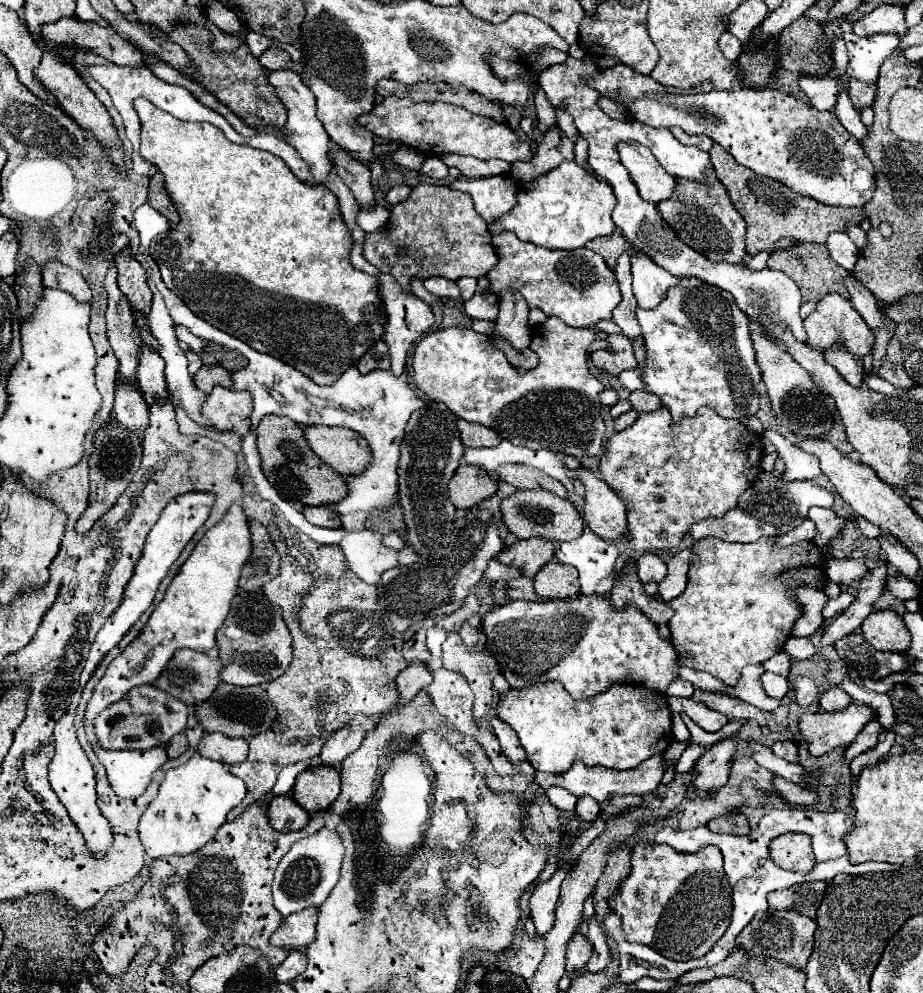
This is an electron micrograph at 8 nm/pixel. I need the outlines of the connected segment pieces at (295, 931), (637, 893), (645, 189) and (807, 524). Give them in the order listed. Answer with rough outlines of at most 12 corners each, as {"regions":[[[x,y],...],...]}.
{"regions":[[[318,909],[286,917],[270,943],[306,949],[316,939]],[[638,843],[608,905],[674,961],[728,929],[722,853]],[[620,143],[622,165],[640,197],[660,203],[676,179],[660,169],[648,147]],[[804,519],[800,527],[774,539],[776,543],[812,541],[816,525]]]}

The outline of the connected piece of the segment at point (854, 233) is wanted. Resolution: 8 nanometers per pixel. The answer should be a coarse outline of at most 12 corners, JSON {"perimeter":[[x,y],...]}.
{"perimeter":[[852,225],[848,237],[854,245],[864,251],[866,249],[866,231]]}

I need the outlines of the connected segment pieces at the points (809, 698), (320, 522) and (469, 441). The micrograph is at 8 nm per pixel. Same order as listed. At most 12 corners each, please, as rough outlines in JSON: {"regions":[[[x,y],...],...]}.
{"regions":[[[796,677],[796,703],[810,705],[820,689],[808,677]],[[304,507],[312,525],[342,527],[338,515],[328,507]],[[458,419],[466,447],[494,447],[498,433],[478,423]]]}

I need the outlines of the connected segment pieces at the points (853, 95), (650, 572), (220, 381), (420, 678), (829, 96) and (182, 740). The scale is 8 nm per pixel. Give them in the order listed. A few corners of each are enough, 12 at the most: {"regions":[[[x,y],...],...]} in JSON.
{"regions":[[[850,81],[850,99],[860,111],[872,105],[876,85]],[[644,553],[636,561],[642,583],[660,583],[666,577],[666,563]],[[204,365],[194,383],[204,393],[212,387],[232,387],[232,375],[222,367]],[[424,663],[408,665],[396,677],[400,703],[432,683]],[[828,73],[800,77],[800,89],[810,105],[832,111],[838,83]],[[184,733],[166,745],[170,759],[180,757],[188,749]]]}

